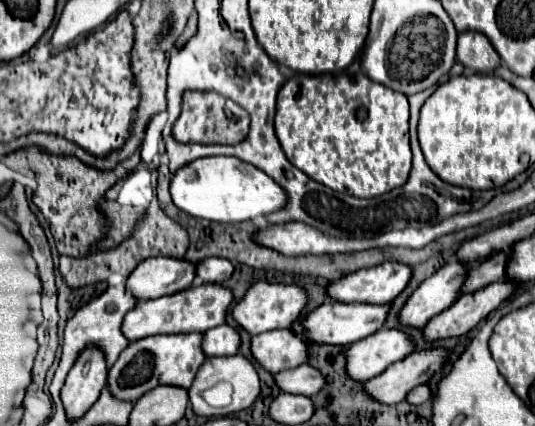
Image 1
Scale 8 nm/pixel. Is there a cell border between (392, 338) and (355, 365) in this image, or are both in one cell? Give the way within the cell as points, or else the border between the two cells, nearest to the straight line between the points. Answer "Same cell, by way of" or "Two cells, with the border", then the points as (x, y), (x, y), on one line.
Same cell, by way of (372, 350)

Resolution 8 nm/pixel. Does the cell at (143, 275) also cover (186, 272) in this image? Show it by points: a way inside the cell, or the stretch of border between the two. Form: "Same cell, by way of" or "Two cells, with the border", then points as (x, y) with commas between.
Same cell, by way of (151, 286), (173, 287)

